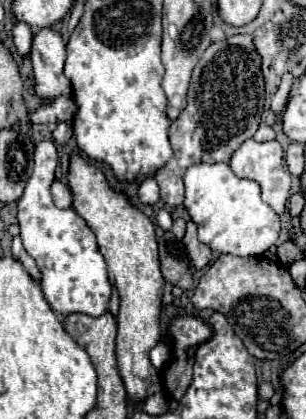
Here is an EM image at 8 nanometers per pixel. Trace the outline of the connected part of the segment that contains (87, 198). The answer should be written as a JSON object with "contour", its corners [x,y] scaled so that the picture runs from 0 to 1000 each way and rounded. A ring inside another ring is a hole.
{"contour":[[[255,360],[229,365],[222,399],[222,446],[242,470],[242,504],[294,537],[320,570],[320,594],[346,618],[359,675],[379,680],[392,699],[386,742],[386,804],[379,804],[379,852],[399,909],[412,919],[425,957],[477,952],[529,933],[523,890],[497,876],[484,842],[523,814],[523,737],[536,661],[516,623],[510,547],[484,513],[471,513],[425,475],[373,456],[333,403],[307,399],[301,384],[268,375]]]}

